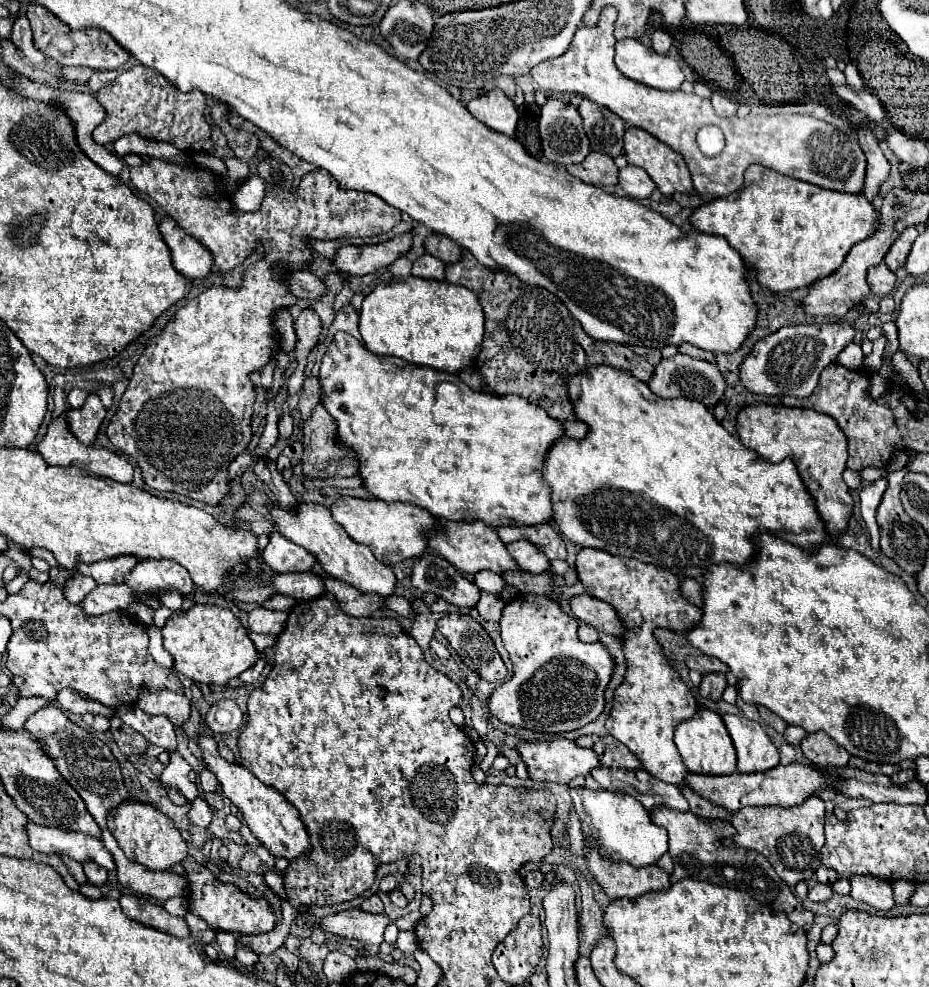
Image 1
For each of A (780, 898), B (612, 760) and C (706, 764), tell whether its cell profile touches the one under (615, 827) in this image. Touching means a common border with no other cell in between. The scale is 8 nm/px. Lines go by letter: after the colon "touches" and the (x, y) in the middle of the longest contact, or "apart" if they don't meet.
A: touches (662, 827)
B: apart
C: apart

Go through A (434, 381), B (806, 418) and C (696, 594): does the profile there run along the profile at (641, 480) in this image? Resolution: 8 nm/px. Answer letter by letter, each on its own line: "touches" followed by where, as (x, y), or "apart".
A: touches (546, 480)
B: touches (800, 477)
C: touches (693, 578)

